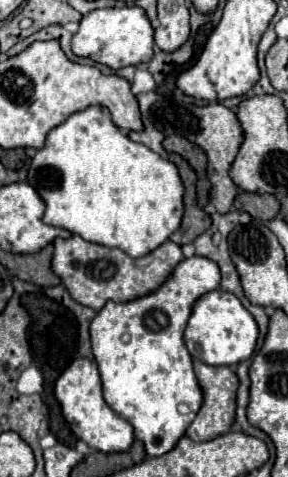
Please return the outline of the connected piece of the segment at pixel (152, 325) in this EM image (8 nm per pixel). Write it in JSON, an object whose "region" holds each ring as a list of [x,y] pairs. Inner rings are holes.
{"region":[[[193,255],[179,261],[173,273],[165,279],[165,283],[159,285],[153,293],[125,303],[107,301],[105,307],[97,311],[97,317],[91,321],[91,349],[99,365],[103,397],[115,413],[119,413],[133,425],[135,439],[143,441],[147,455],[151,457],[171,451],[173,445],[185,435],[185,429],[195,419],[201,407],[201,389],[193,373],[191,355],[183,343],[183,329],[187,325],[193,301],[199,299],[203,293],[217,289],[219,279],[221,275],[217,273],[215,261],[201,255]]]}

